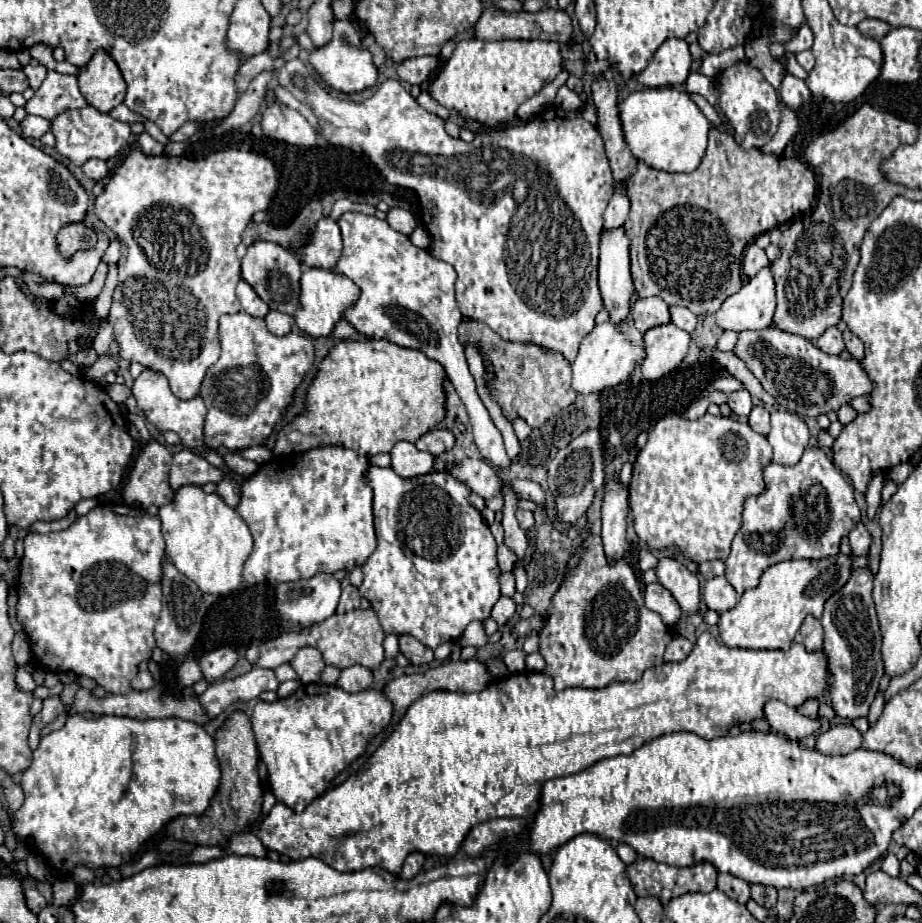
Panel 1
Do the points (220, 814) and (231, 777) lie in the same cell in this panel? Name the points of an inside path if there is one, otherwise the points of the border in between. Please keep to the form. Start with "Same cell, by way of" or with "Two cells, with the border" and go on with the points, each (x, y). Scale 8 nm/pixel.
Same cell, by way of (217, 809)

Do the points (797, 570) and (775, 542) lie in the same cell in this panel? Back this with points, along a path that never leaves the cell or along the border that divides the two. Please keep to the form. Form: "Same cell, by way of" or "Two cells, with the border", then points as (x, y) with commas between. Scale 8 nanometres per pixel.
Two cells, with the border (744, 591), (757, 587), (762, 573), (768, 567), (776, 565), (776, 563), (798, 559), (820, 561), (820, 559), (835, 557), (841, 552)

